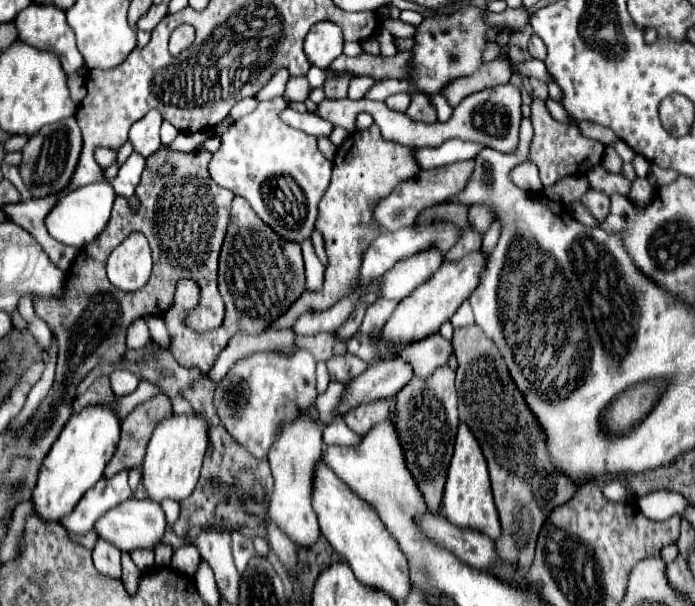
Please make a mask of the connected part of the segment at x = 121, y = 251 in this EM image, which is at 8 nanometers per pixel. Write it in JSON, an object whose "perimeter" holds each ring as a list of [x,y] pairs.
{"perimeter":[[[131,234],[107,260],[109,282],[125,292],[141,290],[151,276],[151,250],[143,234]]]}

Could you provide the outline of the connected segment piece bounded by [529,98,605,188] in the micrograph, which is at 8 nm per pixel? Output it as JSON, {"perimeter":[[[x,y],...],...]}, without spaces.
{"perimeter":[[[533,98],[531,124],[533,124],[533,140],[531,140],[529,160],[537,164],[541,184],[545,188],[553,186],[557,180],[561,180],[565,176],[587,174],[591,168],[595,168],[601,162],[605,144],[585,138],[575,124],[561,124],[557,120],[553,120],[545,108],[545,100],[541,100],[541,98]]]}

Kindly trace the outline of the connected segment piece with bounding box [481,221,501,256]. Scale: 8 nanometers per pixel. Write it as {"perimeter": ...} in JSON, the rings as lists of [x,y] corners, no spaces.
{"perimeter":[[[498,221],[493,222],[489,230],[483,236],[483,242],[481,249],[485,254],[490,255],[489,251],[493,251],[495,248],[501,233],[501,224]]]}

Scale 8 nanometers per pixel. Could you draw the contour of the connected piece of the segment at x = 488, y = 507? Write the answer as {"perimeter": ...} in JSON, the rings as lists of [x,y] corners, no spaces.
{"perimeter":[[[465,424],[459,426],[455,454],[453,454],[453,460],[451,460],[451,466],[447,472],[447,482],[445,482],[443,500],[441,500],[439,510],[447,522],[451,522],[459,528],[477,530],[493,540],[497,540],[501,534],[501,524],[499,524],[497,508],[493,502],[491,486],[489,486],[489,472],[485,466],[485,458],[481,454],[481,448],[477,446],[477,440],[473,438],[473,434],[469,434],[469,428]]]}

